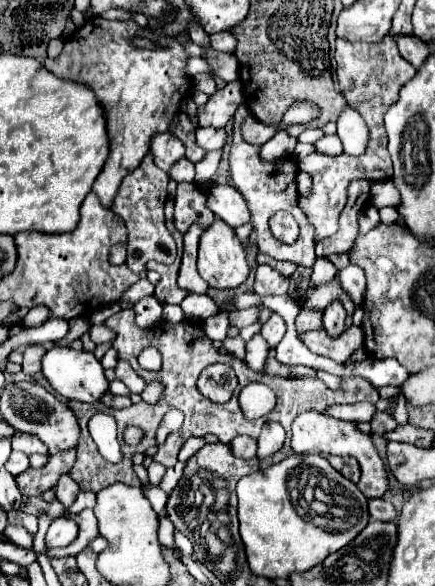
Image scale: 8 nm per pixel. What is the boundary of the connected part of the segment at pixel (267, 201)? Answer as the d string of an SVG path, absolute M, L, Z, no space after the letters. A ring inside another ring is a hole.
M245 102L237 108L235 118L233 118L233 148L231 148L231 156L229 156L229 164L231 164L231 182L233 186L245 196L249 209L251 210L251 224L253 231L250 235L250 242L257 246L259 252L275 258L275 260L289 260L295 262L297 266L307 266L311 268L315 264L315 250L313 250L313 236L315 230L313 226L307 222L305 214L301 214L301 208L297 206L299 200L299 192L297 192L297 158L295 156L285 156L279 158L275 162L267 162L261 158L261 146L251 146L249 142L245 142L243 134L241 134L241 122L243 118L249 116L249 108L245 106ZM279 212L293 212L293 218L299 224L299 238L287 246L281 244L279 240L273 238L271 230L269 230L269 218Z

